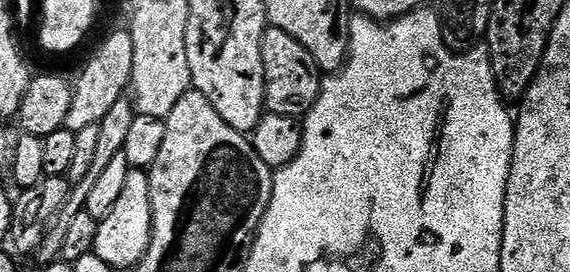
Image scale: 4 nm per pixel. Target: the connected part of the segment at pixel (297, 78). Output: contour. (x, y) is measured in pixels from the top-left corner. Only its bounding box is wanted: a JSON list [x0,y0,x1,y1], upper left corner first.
[261,27,322,118]

